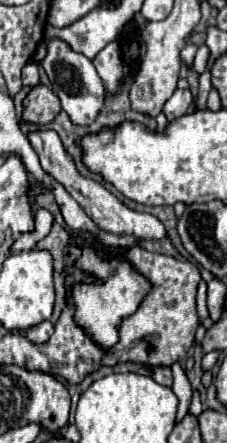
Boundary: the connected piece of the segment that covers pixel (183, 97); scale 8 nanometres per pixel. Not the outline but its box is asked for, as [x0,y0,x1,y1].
[163,89,193,123]

